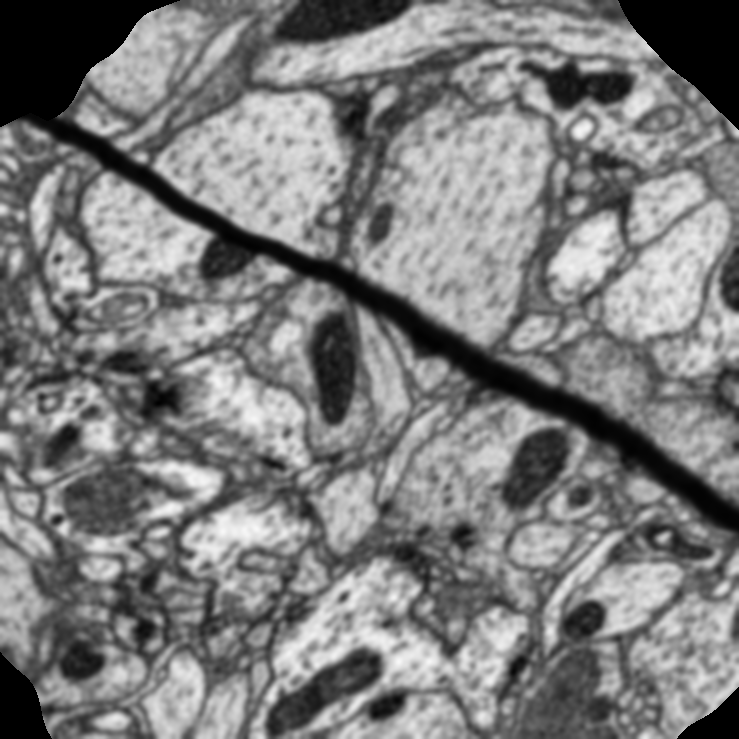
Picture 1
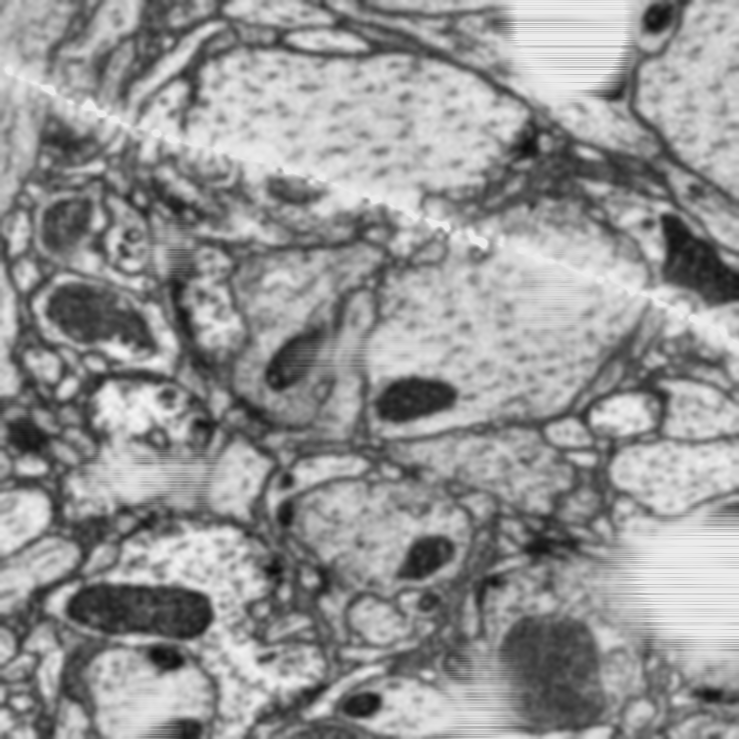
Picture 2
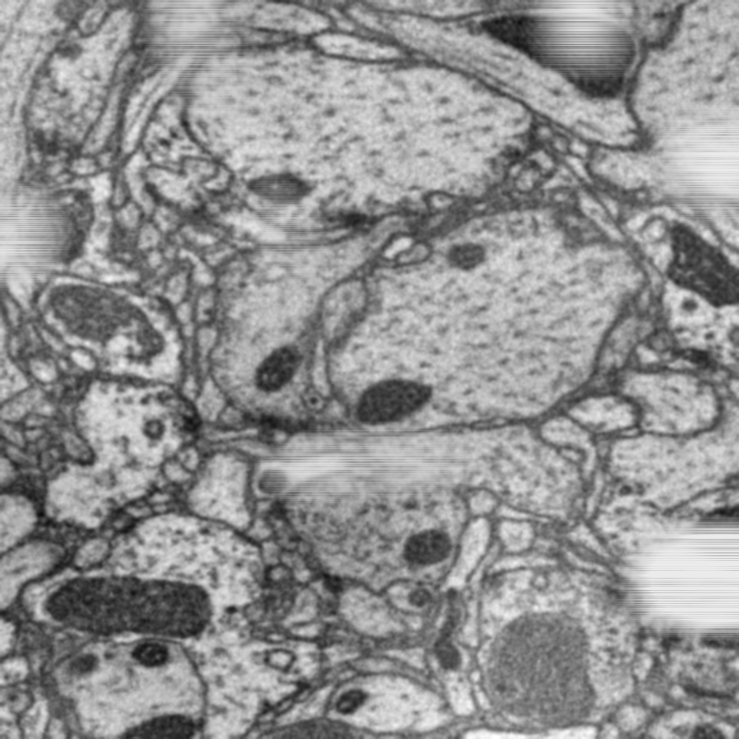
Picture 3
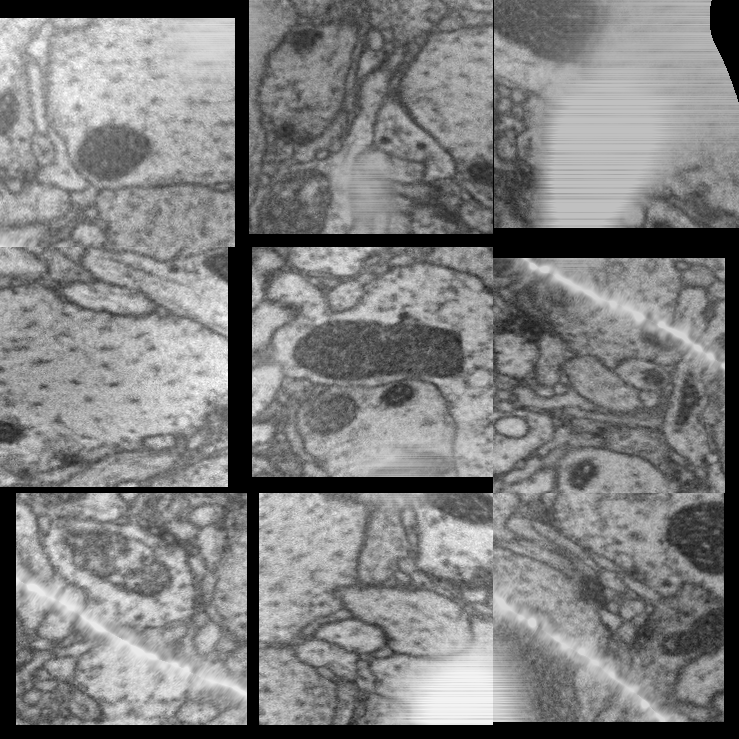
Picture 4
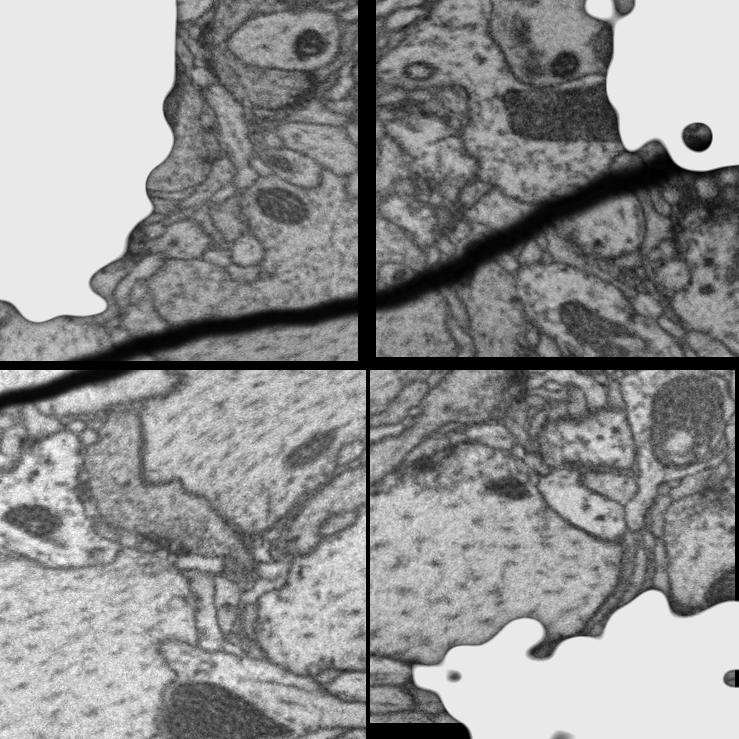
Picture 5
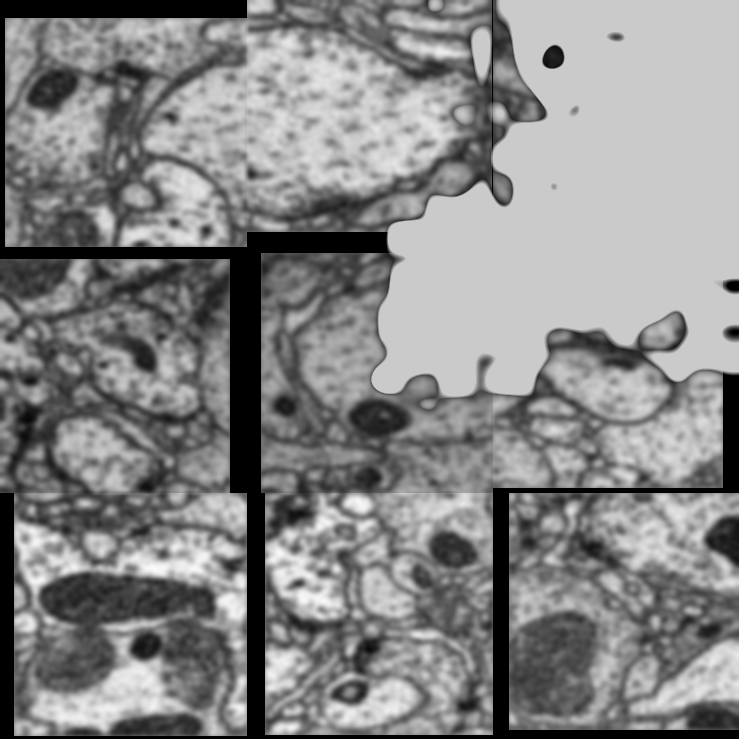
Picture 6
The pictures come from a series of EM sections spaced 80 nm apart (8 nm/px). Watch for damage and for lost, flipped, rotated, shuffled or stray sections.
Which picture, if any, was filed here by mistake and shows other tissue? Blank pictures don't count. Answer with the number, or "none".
none

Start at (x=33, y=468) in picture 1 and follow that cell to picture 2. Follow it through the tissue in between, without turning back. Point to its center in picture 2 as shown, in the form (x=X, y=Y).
(x=132, y=256)

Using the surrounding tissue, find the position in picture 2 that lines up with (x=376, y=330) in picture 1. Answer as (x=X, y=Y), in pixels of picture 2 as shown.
(x=365, y=348)

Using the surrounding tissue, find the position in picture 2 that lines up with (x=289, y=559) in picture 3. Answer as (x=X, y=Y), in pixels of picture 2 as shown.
(x=296, y=562)

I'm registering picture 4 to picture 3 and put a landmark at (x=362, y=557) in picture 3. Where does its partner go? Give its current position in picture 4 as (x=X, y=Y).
(x=596, y=340)

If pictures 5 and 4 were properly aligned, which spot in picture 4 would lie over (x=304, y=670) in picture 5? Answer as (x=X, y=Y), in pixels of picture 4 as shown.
(x=191, y=327)

